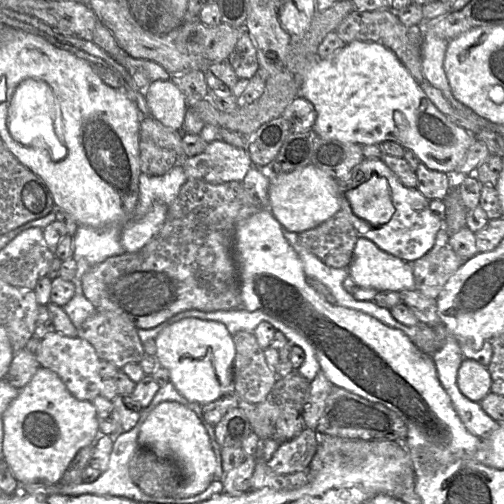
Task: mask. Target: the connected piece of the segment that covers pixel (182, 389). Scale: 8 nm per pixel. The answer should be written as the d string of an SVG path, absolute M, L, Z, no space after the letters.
M189 317L165 327L154 339L159 365L168 370L170 382L188 401L200 405L233 393L233 335L218 321Z

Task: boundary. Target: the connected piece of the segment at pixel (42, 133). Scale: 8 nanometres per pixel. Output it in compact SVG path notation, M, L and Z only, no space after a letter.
M26 79L17 89L14 105L11 108L11 119L9 130L12 137L24 145L45 145L50 151L54 161L61 161L67 156L67 148L63 143L62 127L57 106L50 101L45 103L40 96L48 94L48 87L45 83L35 79Z

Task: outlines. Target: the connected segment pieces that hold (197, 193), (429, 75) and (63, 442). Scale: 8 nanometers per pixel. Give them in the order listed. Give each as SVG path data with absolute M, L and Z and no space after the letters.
M188 179L168 207L159 233L142 249L112 256L89 268L82 268L77 280L84 296L96 310L126 316L138 329L152 329L187 310L204 312L243 309L239 269L233 254L234 230L238 222L262 209L255 192L242 182L213 184Z
M423 33L422 72L430 84L440 89L449 100L454 100L443 66L448 43L446 39Z
M42 366L5 410L3 433L4 460L21 485L33 482L57 484L78 452L95 442L100 435L92 402L76 399L55 372Z

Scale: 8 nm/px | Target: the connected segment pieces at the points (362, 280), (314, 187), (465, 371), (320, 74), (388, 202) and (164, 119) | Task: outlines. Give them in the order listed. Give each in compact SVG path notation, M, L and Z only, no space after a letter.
M358 238L348 266L358 287L378 291L415 290L411 263L381 250L373 241Z
M313 164L288 173L274 172L270 167L259 168L270 179L268 189L270 212L284 229L296 233L312 229L340 210L340 195L336 179L326 171Z
M470 358L462 361L458 369L457 385L467 398L480 402L490 393L492 382L488 366Z
M352 41L343 48L337 50L327 59L319 59L311 64L305 72L303 82L299 89L299 96L310 101L317 113L312 130L321 138L335 139L344 143L380 144L383 141L394 141L405 149L412 150L426 166L440 172L449 173L457 169L462 162L472 142L473 135L465 129L451 122L438 108L427 98L419 83L413 78L407 68L398 59L395 53L380 43L373 41Z
M377 174L346 195L354 213L375 227L388 223L395 211L388 181Z
M156 80L144 91L149 115L163 126L181 131L188 105L171 80Z

